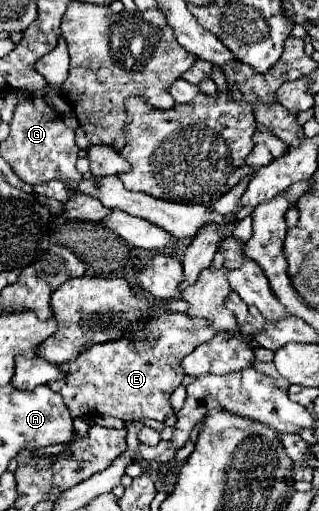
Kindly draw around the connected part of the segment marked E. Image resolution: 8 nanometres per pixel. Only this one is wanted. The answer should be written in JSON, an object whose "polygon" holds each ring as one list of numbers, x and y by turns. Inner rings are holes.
{"polygon":[[164,312,158,318,132,322,130,332,122,338,94,344,76,360,62,364,60,368,66,376,50,382,48,386,62,394,64,404,74,418,108,414,124,422,140,418,164,422,170,414,174,414,170,396,186,376,180,366,182,358,194,352,198,344,212,340,214,334,216,330,212,330,210,322,188,318,178,312]]}

